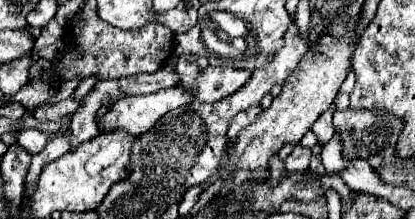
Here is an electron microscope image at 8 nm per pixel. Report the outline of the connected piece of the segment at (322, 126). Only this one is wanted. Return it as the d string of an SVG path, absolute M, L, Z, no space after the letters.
M336 106L328 108L324 114L320 114L320 118L312 126L312 132L318 136L320 144L326 144L332 138L332 134L334 134L334 128L332 128L332 114L334 114L334 110L336 110Z

